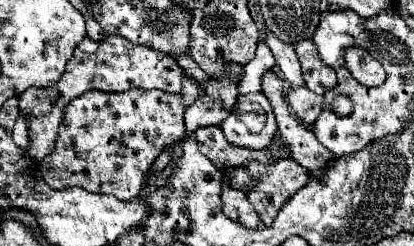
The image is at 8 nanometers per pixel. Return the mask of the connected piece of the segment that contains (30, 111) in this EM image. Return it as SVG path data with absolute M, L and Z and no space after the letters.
M108 35L102 41L94 41L86 37L86 41L80 41L78 47L74 49L72 59L66 65L66 71L62 73L60 81L56 85L46 87L46 89L26 89L20 99L20 113L28 115L30 123L30 155L40 161L44 159L56 143L58 135L58 125L64 115L64 107L78 95L90 89L100 89L100 91L126 91L132 87L140 89L162 89L170 93L180 93L182 89L182 69L172 57L162 55L150 47L140 47L124 37L118 35Z

